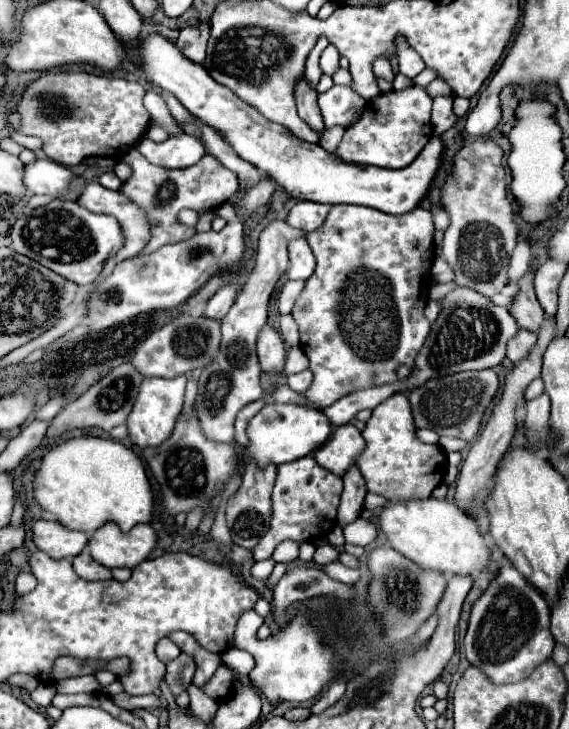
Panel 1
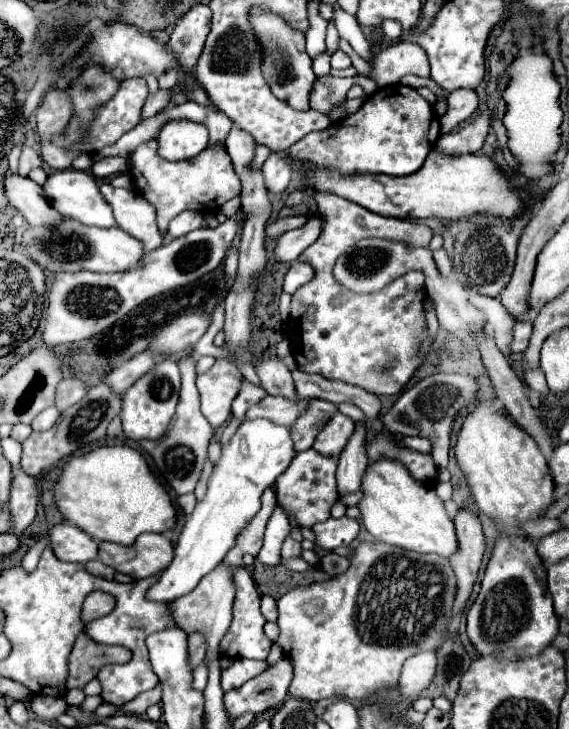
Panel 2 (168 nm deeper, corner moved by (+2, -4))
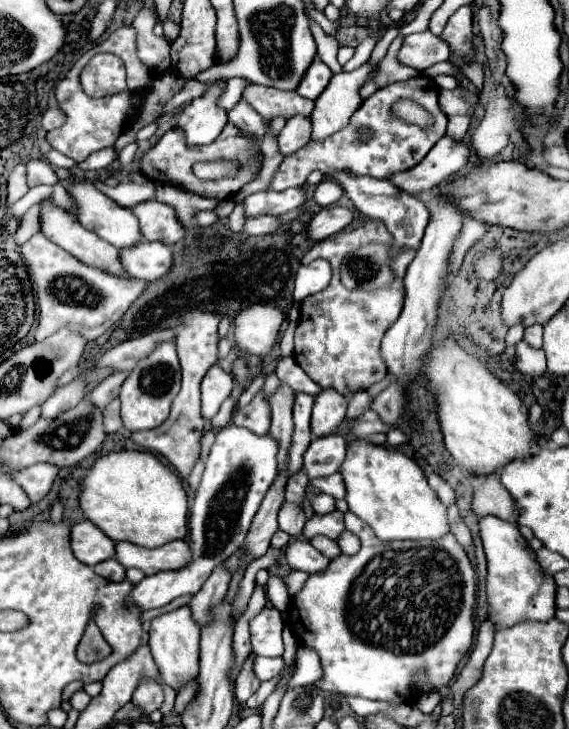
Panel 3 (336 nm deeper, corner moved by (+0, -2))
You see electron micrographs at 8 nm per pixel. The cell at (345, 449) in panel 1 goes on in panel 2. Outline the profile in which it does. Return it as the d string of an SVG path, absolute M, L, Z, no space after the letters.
M338 411L324 425L320 435L316 435L316 441L312 447L322 455L338 455L344 449L346 441L350 439L352 431L354 431L354 421Z

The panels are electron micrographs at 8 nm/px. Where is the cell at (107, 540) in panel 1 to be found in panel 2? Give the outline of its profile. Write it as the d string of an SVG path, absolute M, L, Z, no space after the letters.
M144 533L130 547L100 543L98 559L130 577L148 579L172 563L174 547L164 533Z

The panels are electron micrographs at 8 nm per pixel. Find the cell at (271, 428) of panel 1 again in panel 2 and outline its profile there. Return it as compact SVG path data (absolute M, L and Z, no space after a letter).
M268 419L244 421L232 439L222 445L220 459L214 463L214 471L208 481L208 491L196 509L186 517L186 525L176 545L176 559L162 571L158 581L148 589L150 601L174 601L180 595L188 595L200 583L204 575L214 571L226 553L236 545L240 531L248 525L248 519L260 509L262 493L272 487L276 477L294 459L290 427L276 425Z

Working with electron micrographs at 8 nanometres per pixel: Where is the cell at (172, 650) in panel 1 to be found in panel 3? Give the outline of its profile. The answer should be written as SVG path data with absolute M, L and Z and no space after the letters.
M188 605L184 607L178 607L170 613L164 613L156 619L152 619L152 627L150 627L150 651L152 651L152 657L158 665L158 671L160 671L160 677L162 681L172 687L176 693L192 683L196 677L198 677L198 669L200 669L200 629L198 625L194 625L194 619L190 619L190 609Z

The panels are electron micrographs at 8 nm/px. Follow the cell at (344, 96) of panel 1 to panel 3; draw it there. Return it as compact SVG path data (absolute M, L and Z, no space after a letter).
M316 57L314 63L310 65L310 69L306 71L306 77L302 79L302 85L298 87L298 95L316 101L316 99L322 95L322 91L328 87L330 79L332 79L330 67L326 67L326 65Z

